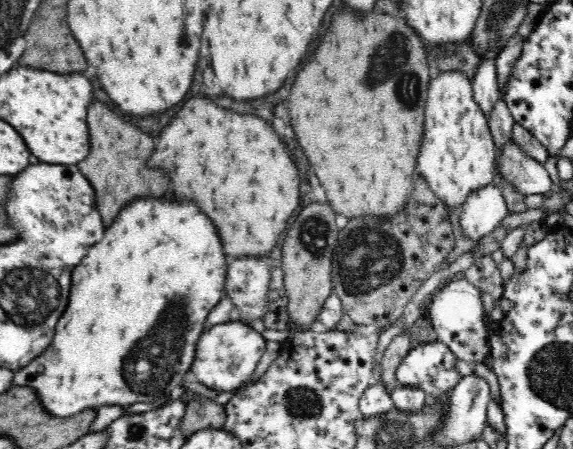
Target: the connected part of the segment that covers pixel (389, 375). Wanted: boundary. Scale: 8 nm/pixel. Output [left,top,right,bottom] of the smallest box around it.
[381,332,411,392]

